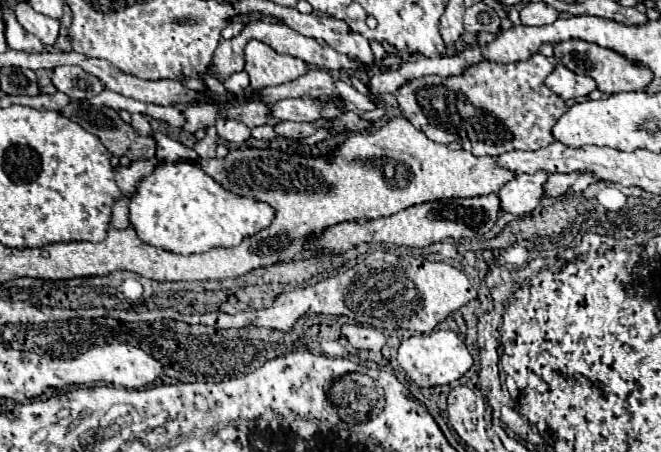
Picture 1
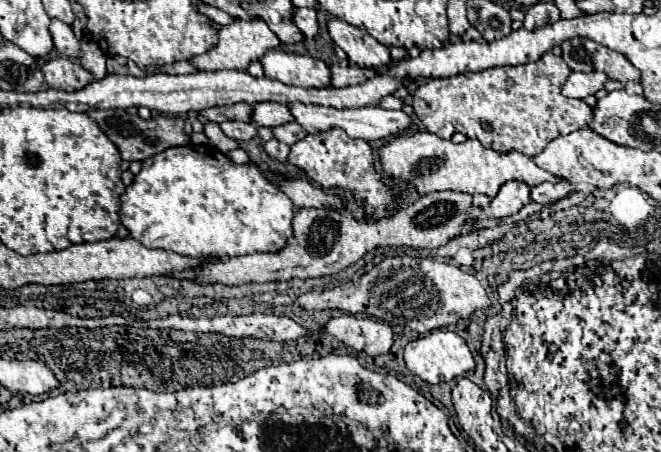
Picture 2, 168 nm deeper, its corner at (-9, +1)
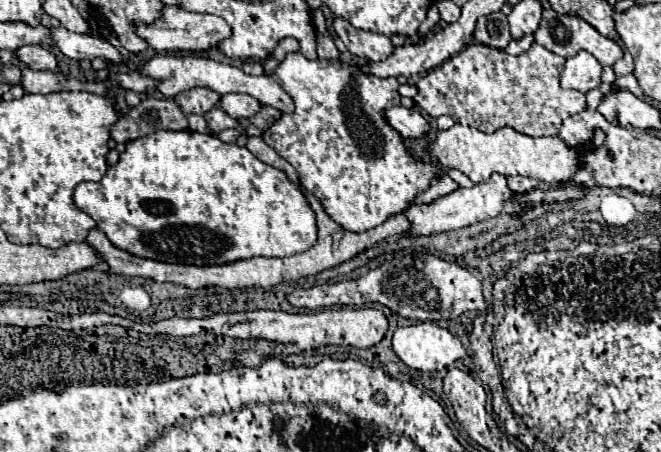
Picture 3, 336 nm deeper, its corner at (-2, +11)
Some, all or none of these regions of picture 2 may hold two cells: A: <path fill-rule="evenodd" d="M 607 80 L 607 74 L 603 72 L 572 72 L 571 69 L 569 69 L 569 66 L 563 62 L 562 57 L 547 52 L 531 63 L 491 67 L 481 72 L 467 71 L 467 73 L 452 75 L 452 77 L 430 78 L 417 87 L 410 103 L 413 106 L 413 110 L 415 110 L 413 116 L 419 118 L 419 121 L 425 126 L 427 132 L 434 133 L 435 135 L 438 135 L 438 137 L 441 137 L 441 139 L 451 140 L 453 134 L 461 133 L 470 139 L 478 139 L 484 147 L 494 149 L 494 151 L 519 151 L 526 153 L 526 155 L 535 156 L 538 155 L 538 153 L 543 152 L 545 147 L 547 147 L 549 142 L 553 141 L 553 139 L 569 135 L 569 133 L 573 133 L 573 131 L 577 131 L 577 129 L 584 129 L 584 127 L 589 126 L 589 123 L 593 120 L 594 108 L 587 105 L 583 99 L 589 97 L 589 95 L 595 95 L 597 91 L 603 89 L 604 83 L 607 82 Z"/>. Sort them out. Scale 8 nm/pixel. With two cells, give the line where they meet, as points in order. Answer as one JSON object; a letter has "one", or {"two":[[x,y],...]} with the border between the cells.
{"A":{"two":[[572,72],[562,84],[561,92],[565,96],[582,99]]}}

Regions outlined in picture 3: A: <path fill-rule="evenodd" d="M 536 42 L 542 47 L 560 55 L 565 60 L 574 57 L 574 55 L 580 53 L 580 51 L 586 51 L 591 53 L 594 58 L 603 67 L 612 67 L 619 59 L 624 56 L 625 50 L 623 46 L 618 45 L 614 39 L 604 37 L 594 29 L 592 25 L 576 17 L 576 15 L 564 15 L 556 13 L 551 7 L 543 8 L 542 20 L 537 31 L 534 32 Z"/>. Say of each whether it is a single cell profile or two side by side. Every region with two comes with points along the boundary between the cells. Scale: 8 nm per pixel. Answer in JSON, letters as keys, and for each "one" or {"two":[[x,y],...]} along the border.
{"A":"one"}

